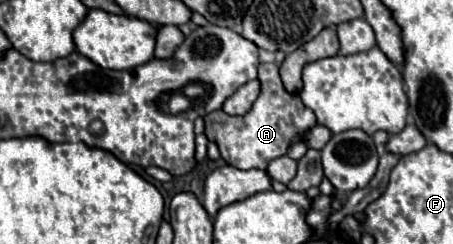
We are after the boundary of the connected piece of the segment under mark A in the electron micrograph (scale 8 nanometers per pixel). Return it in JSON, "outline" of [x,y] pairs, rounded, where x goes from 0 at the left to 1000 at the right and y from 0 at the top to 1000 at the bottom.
{"outline":[[[607,258],[572,266],[572,332],[576,332],[576,381],[550,463],[532,480],[510,480],[479,447],[453,471],[457,570],[475,578],[483,594],[488,643],[523,693],[554,693],[554,684],[585,693],[594,660],[629,635],[642,586],[669,578],[673,545],[700,512],[695,463],[669,430],[664,398],[629,373]]]}

